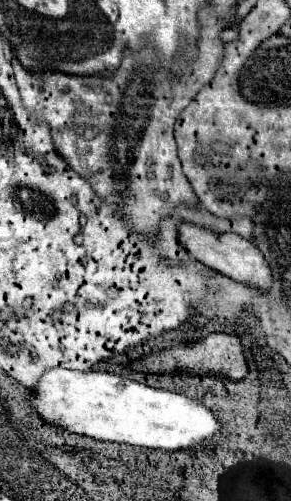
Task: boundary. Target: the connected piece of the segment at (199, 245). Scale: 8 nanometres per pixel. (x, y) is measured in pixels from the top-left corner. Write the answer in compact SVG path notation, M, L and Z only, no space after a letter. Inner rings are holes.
M179 225L177 227L177 237L179 237L179 243L181 247L197 261L201 261L203 265L235 279L235 281L241 281L241 283L247 283L247 285L253 285L253 287L261 287L261 289L269 289L271 285L271 269L263 257L263 253L259 253L259 249L249 241L249 239L243 239L239 237L237 233L217 233L217 231L211 231L211 229L205 229L205 227L199 227L199 225Z

